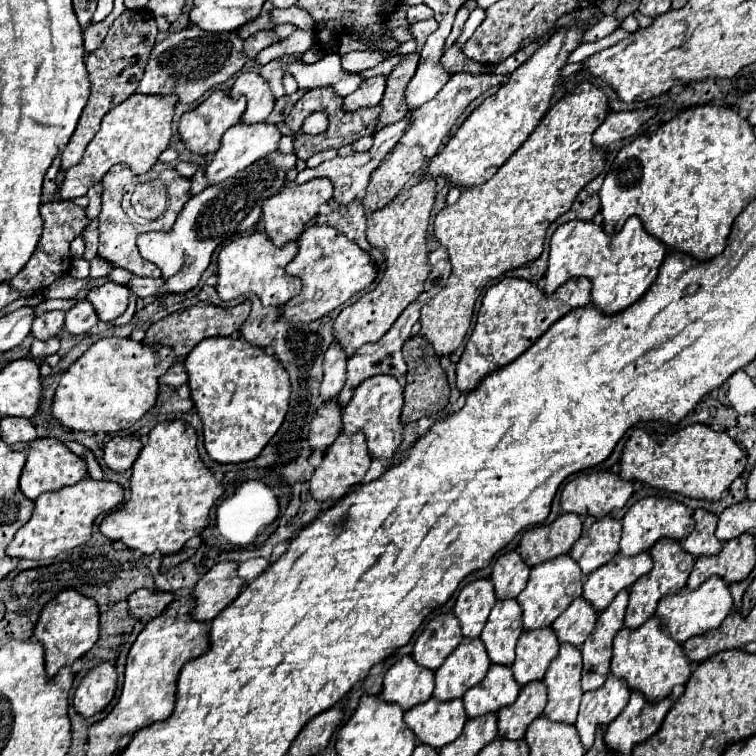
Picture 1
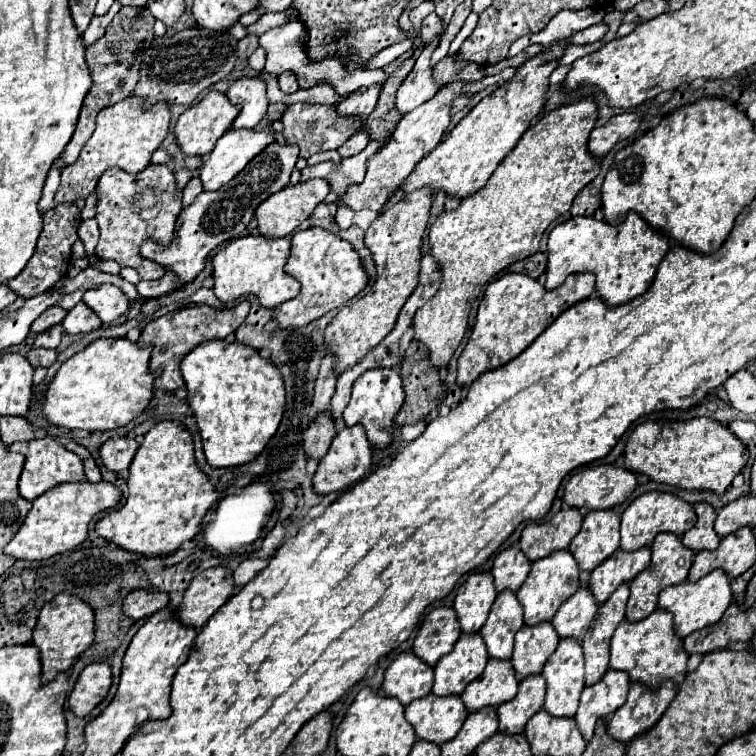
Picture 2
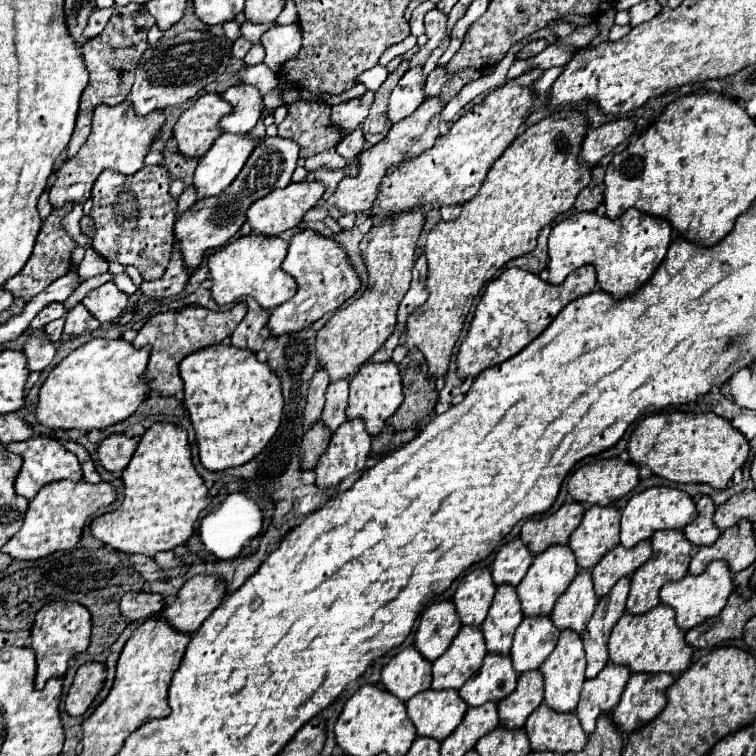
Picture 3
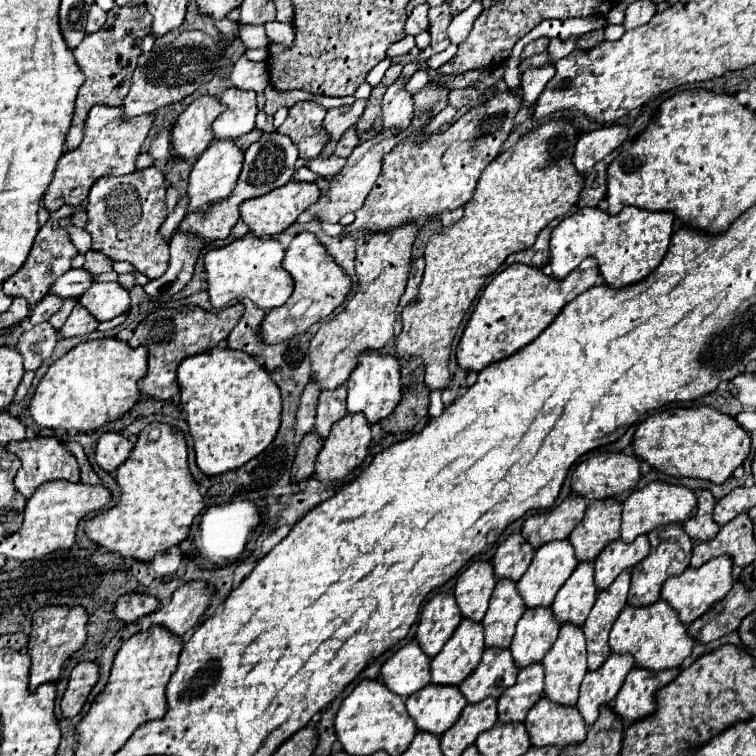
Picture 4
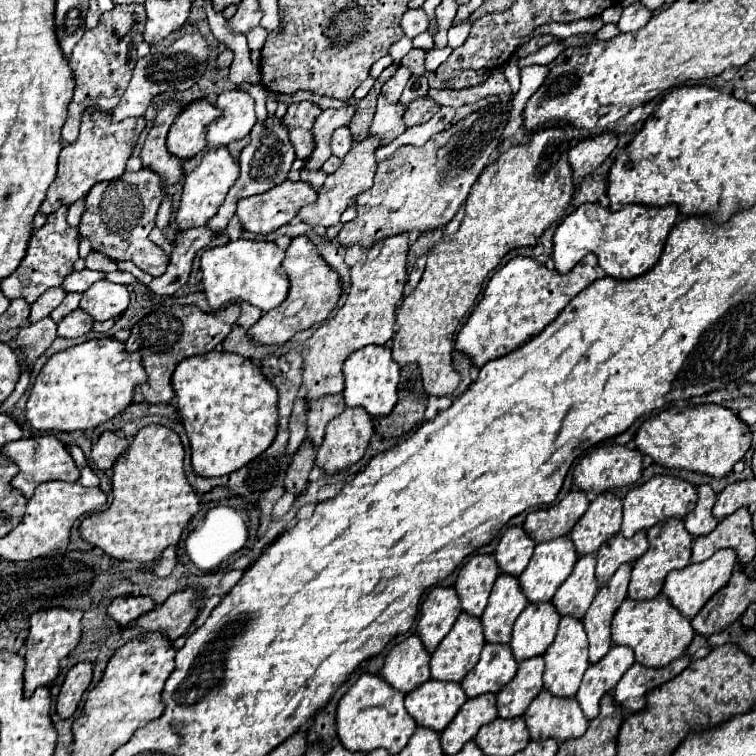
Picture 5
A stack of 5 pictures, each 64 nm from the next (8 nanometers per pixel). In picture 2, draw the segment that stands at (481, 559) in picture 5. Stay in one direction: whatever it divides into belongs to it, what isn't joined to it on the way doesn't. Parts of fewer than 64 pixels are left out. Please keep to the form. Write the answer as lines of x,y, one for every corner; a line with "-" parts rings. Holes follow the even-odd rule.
474,572
460,584
454,598
454,610
464,632
478,632
484,626
494,598
496,590
490,572

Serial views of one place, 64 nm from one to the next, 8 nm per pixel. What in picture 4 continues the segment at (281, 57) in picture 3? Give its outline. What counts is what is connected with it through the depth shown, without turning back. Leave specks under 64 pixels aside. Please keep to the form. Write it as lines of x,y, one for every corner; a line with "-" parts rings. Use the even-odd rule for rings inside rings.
272,20
272,22
266,22
264,28
266,28
266,36
272,42
282,42
284,46
290,46
292,40
294,40
294,28
292,28
292,24
282,24
278,20

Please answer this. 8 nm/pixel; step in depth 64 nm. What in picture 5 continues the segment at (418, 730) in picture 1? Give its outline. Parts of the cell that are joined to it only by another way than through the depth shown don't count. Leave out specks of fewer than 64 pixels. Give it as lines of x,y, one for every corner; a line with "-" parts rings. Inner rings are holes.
428,680
406,694
406,710
418,726
442,732
468,700
458,682

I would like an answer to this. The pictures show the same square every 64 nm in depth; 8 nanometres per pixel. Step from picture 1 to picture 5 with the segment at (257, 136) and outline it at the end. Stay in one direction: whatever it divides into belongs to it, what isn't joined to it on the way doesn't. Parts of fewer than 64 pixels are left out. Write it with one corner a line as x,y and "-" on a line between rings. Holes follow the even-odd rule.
226,148
208,150
204,154
202,162
198,164
198,168
194,172
190,172
184,180
184,192
182,192
182,198
180,198
180,206
176,210
178,230
184,232
184,230
190,230
190,228
204,226
216,214
218,206
224,202
224,196
230,190
230,186
234,184
236,176
238,176
238,164
228,154

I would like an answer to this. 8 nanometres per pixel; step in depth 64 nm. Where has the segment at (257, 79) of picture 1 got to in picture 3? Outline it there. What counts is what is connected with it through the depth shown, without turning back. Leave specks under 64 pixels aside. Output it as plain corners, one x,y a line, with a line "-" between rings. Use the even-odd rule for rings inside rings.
238,84
238,86
230,86
222,94
222,98
232,106
232,112
218,122
220,132
228,132
228,134
250,132
262,114
260,92
254,86

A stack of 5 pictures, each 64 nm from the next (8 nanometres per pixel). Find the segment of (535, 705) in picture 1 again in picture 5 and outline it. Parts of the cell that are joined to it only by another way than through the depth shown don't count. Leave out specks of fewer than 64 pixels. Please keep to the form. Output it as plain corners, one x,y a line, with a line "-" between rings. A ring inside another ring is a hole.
532,656
520,662
516,676
498,692
498,716
514,718
522,716
534,696
542,690
544,658

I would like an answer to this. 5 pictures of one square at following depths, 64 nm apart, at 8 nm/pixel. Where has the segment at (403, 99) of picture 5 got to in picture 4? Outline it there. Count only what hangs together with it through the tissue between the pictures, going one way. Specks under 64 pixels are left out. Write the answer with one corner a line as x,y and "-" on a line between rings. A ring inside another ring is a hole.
424,66
424,68
420,68
420,70
408,80
406,92
408,92
408,94
416,94
416,92
420,92
426,84
428,84
428,74
426,74
426,66

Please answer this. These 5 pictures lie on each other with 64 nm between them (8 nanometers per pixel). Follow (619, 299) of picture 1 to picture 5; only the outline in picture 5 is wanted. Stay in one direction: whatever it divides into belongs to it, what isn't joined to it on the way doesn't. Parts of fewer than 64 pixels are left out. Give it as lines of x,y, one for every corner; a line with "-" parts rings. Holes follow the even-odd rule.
580,204
570,216
566,216
554,232
554,252
556,270
560,274
570,272
588,252
594,252
606,274
614,278
636,278
648,272
660,258
666,236
676,224
680,210
676,204
668,206
644,206
628,204
618,212
604,208
600,204

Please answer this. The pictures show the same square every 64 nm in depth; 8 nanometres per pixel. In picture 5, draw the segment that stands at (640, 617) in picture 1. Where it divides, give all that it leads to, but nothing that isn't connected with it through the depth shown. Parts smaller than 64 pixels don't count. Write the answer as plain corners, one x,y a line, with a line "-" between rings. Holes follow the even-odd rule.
668,518
648,530
650,548
644,556
640,556
632,566
632,578
628,586
628,598
632,600
648,600
660,594
664,578
672,570
680,570
690,562
690,548
692,548
692,534
684,528
682,518

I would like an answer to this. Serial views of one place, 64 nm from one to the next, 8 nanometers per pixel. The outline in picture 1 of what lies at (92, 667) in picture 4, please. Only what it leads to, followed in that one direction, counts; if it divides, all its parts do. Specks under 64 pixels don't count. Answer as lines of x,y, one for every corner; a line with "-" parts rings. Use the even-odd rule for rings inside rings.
102,662
86,672
74,694
74,708
80,716
88,718
106,708
116,692
116,672
110,662

